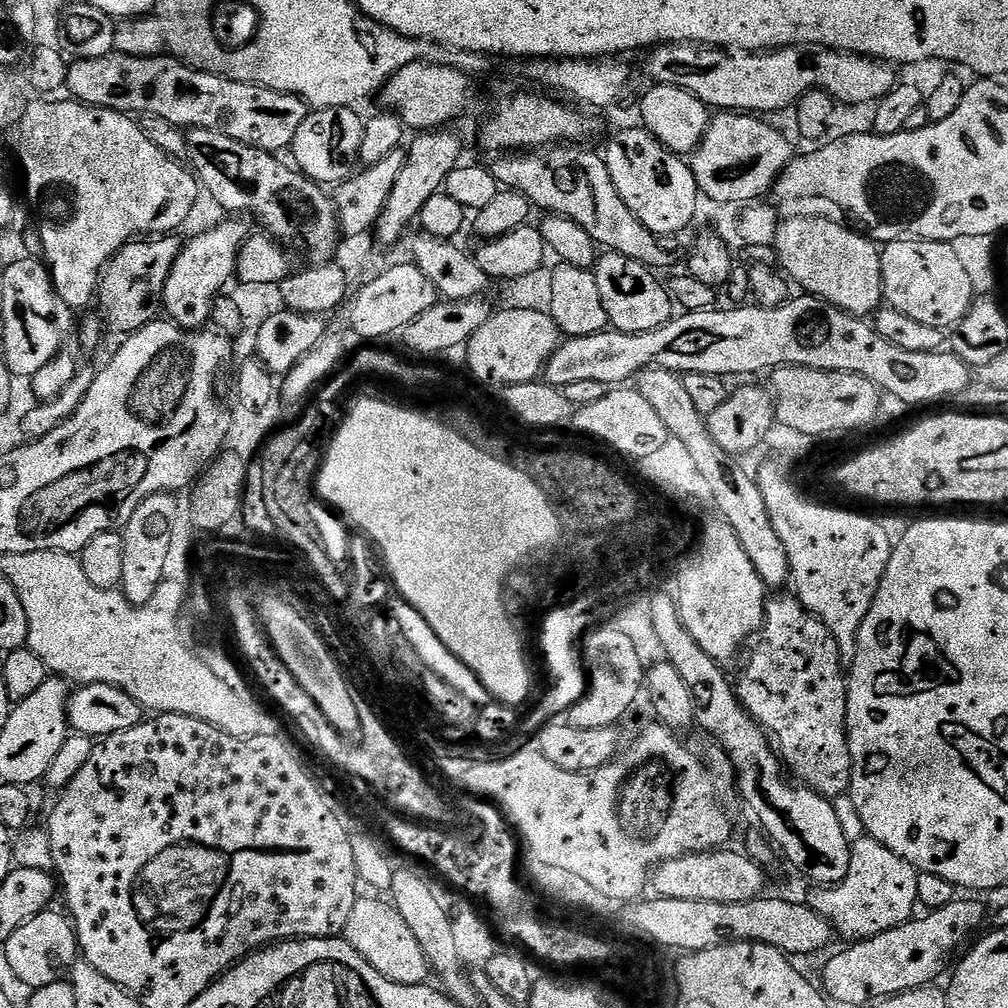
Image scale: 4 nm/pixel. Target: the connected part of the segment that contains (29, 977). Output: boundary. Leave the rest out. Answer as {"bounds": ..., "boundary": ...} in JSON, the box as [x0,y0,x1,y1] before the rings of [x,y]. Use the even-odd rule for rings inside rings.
{"bounds":[2,910,78,990],"boundary":[[[49,910],[38,914],[22,930],[14,930],[14,934],[2,945],[2,952],[8,959],[8,968],[28,987],[35,990],[42,986],[50,986],[61,979],[78,959],[78,937],[76,929],[63,911]]]}

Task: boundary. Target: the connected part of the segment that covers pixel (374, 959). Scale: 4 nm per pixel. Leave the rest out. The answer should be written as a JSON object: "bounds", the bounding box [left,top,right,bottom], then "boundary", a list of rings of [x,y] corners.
{"bounds":[342,895,430,984],"boundary":[[[364,895],[357,898],[354,910],[350,913],[350,922],[346,922],[342,936],[351,948],[366,958],[366,962],[370,962],[370,966],[374,966],[374,970],[390,978],[390,982],[422,984],[429,979],[430,965],[426,954],[402,914],[387,899],[375,900],[372,896]]]}

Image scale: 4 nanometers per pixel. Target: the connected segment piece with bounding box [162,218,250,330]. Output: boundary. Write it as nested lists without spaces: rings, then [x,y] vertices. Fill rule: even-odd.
[[[228,218],[225,224],[206,229],[181,249],[164,287],[162,301],[167,319],[178,327],[189,330],[209,327],[217,299],[237,275],[240,254],[250,236],[250,230],[243,222],[240,218]]]

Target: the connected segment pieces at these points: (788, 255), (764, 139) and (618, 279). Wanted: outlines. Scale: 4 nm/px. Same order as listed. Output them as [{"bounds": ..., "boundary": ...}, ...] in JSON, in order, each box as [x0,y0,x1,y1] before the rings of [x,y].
[{"bounds":[774,216,884,318],"boundary":[[[824,216],[785,219],[777,230],[774,256],[778,264],[780,260],[779,267],[797,285],[800,283],[807,295],[833,304],[852,316],[868,318],[881,307],[884,300],[881,249],[863,231],[852,228],[836,220],[827,220]]]},{"bounds":[690,111,794,206],"boundary":[[[721,111],[711,117],[708,125],[708,133],[704,140],[691,153],[690,163],[696,184],[700,188],[701,195],[718,204],[740,204],[744,206],[760,199],[766,192],[771,193],[776,187],[777,180],[784,173],[785,166],[794,158],[792,144],[776,128],[767,124],[767,119],[756,114],[741,114],[739,112]]]},{"bounds":[594,251,673,334],"boundary":[[[605,251],[597,259],[594,271],[598,292],[602,294],[602,304],[606,306],[608,323],[615,331],[630,334],[652,332],[673,319],[673,297],[666,284],[656,277],[659,275],[648,264],[638,262],[634,258],[626,258],[617,252]]]}]

